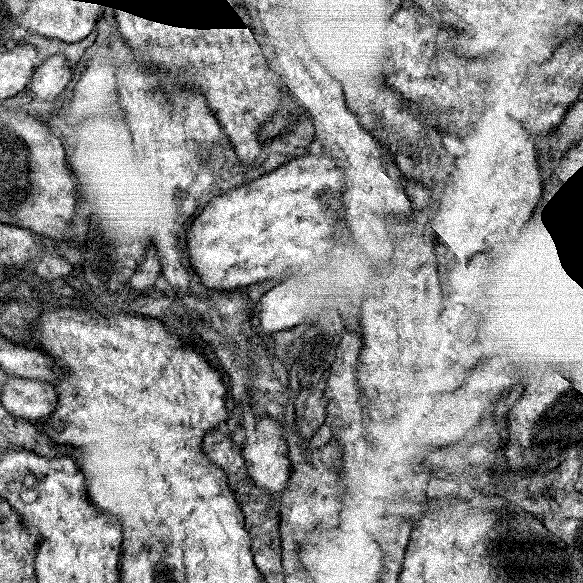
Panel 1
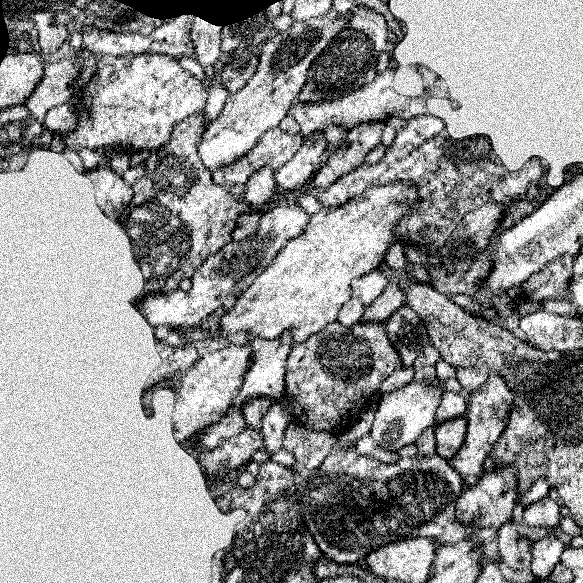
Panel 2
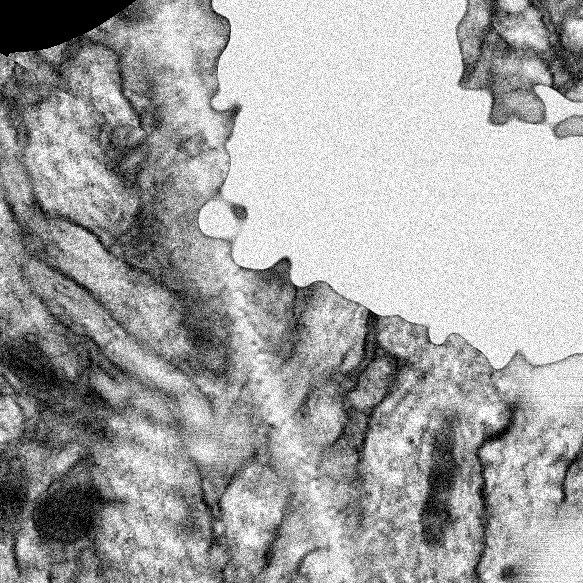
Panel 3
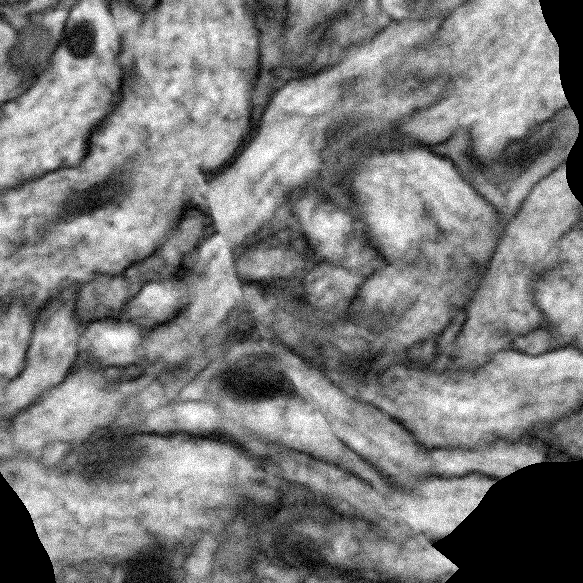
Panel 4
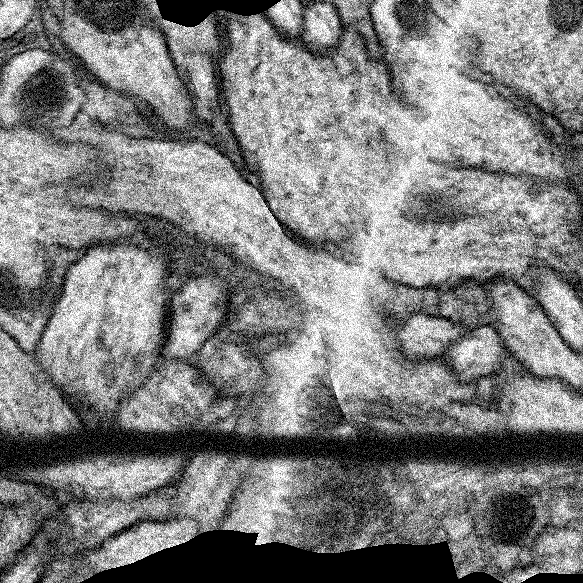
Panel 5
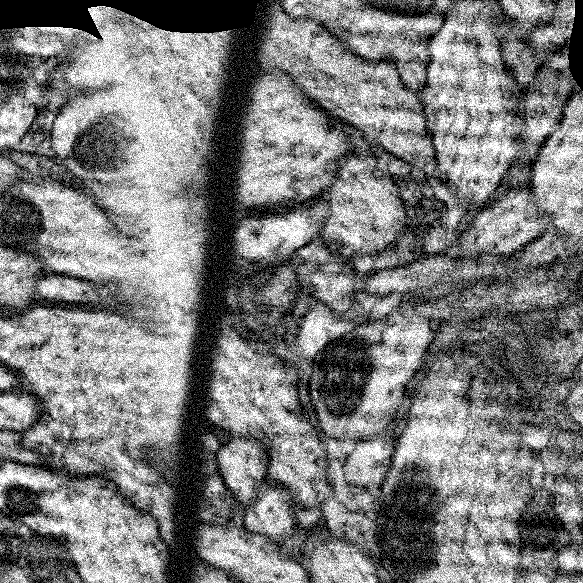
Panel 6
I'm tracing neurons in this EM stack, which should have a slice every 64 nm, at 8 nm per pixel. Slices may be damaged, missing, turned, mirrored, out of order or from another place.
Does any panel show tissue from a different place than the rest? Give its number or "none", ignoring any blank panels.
2

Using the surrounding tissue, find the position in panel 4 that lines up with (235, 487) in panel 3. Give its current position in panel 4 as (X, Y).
(114, 406)

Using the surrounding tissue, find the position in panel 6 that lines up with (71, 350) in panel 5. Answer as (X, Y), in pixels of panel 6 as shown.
(268, 114)

